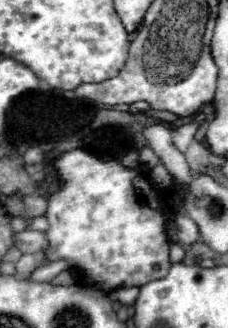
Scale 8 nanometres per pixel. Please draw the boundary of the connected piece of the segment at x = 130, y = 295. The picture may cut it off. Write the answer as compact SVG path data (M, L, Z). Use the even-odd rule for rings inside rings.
M132 286L132 288L120 288L120 290L114 290L112 296L114 296L116 300L120 300L122 304L130 306L130 304L134 304L134 300L136 300L136 296L138 296L138 288L136 288L136 286Z

